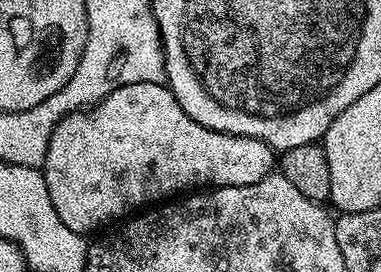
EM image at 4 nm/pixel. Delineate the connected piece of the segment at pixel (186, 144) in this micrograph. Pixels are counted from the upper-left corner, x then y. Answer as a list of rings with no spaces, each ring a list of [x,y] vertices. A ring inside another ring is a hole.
[[[130,83],[110,91],[106,99],[91,109],[72,113],[56,124],[50,135],[42,172],[58,219],[62,219],[70,231],[91,235],[95,229],[103,230],[135,214],[141,207],[175,198],[197,187],[246,187],[258,183],[258,179],[266,179],[266,175],[273,172],[276,157],[262,139],[215,133],[210,127],[202,127],[202,123],[190,119],[167,84]]]

